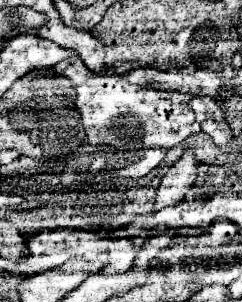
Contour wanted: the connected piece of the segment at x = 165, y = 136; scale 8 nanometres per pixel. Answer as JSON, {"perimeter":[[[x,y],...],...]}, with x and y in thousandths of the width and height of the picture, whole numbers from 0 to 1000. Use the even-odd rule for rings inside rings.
{"perimeter":[[[372,252],[339,285],[314,285],[314,311],[314,351],[347,404],[364,477],[446,477],[479,490],[719,490],[760,457],[826,437],[826,411],[777,351],[793,311],[579,278],[554,285],[512,258],[463,252]]]}

